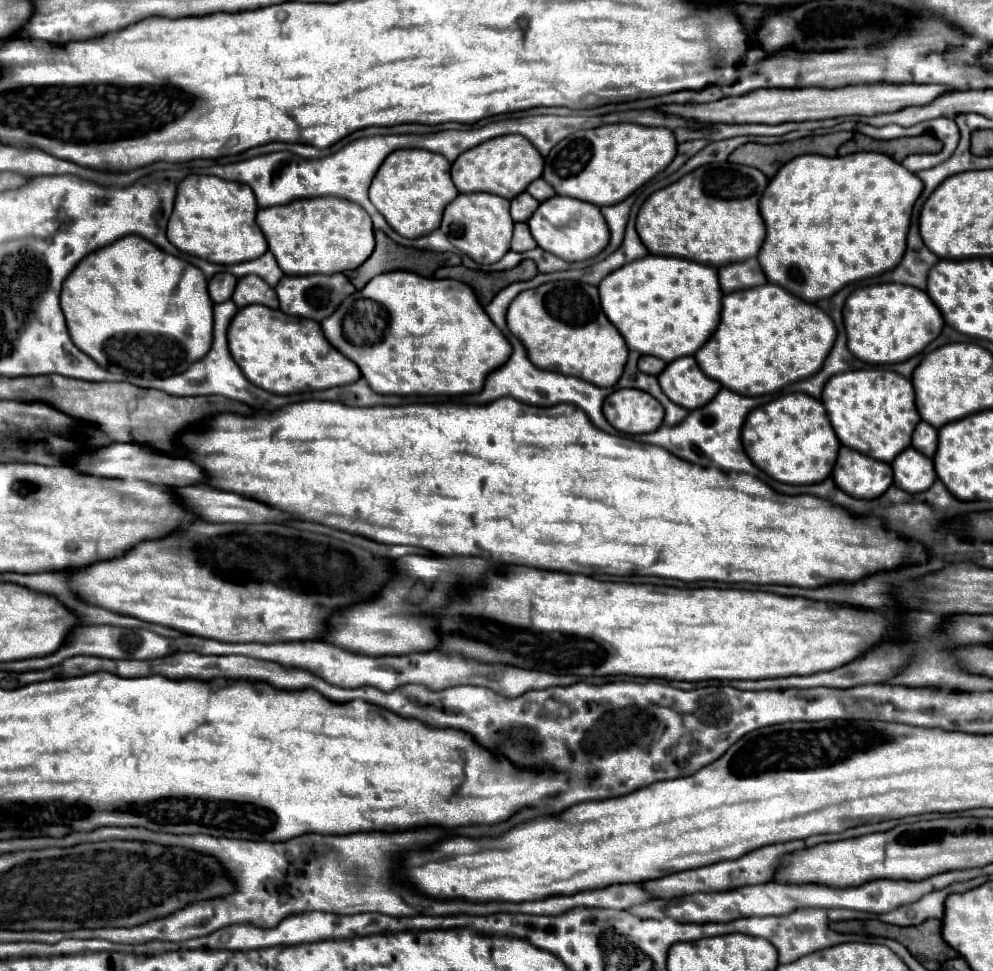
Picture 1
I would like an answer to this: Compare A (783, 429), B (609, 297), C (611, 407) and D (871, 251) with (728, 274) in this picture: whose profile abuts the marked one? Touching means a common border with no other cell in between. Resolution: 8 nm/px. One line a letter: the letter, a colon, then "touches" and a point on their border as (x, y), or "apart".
A: apart
B: touches (719, 282)
C: apart
D: touches (762, 269)

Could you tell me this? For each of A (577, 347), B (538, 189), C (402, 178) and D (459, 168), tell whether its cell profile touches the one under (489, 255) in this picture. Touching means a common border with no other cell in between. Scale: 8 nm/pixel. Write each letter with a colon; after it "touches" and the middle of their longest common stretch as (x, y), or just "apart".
A: apart
B: apart
C: touches (444, 209)
D: touches (486, 192)

